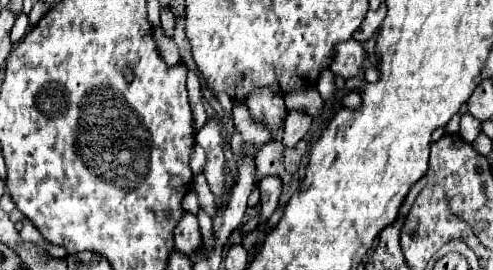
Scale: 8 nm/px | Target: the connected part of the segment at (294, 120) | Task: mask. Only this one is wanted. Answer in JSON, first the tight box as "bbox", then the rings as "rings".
{"bbox":[283,111,311,147],"rings":[[[289,111],[287,119],[285,119],[285,135],[283,135],[283,143],[287,147],[297,145],[305,133],[311,127],[311,117],[305,111]]]}

